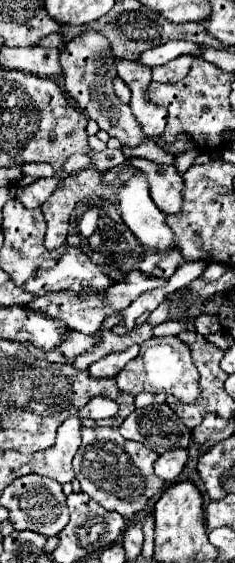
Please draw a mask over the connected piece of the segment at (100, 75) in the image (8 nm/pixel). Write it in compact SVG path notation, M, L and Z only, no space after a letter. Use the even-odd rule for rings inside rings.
M85 32L77 36L77 40L71 40L61 54L61 68L65 78L65 92L83 114L99 124L101 130L117 138L121 146L137 146L145 138L145 134L141 134L141 128L137 126L135 116L129 110L129 104L123 104L113 92L113 78L117 76L115 56L109 50L109 42L105 42L101 34Z

